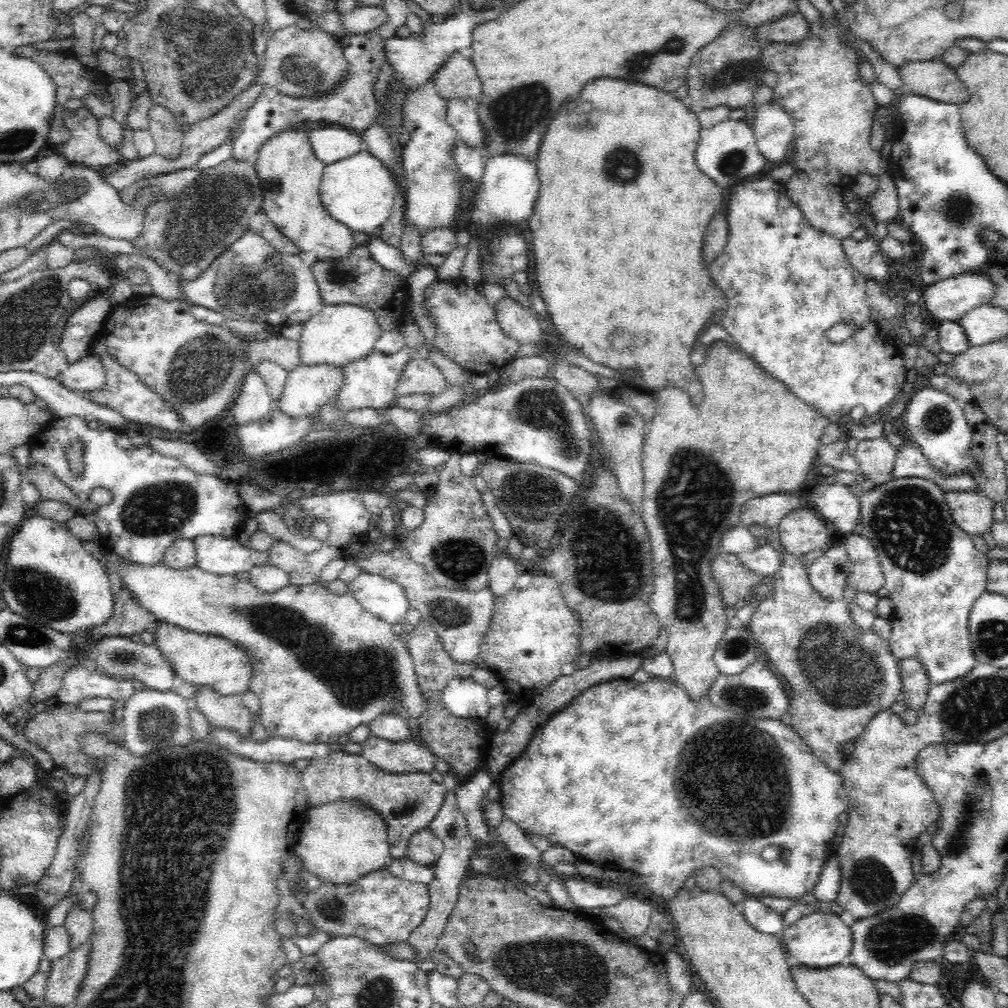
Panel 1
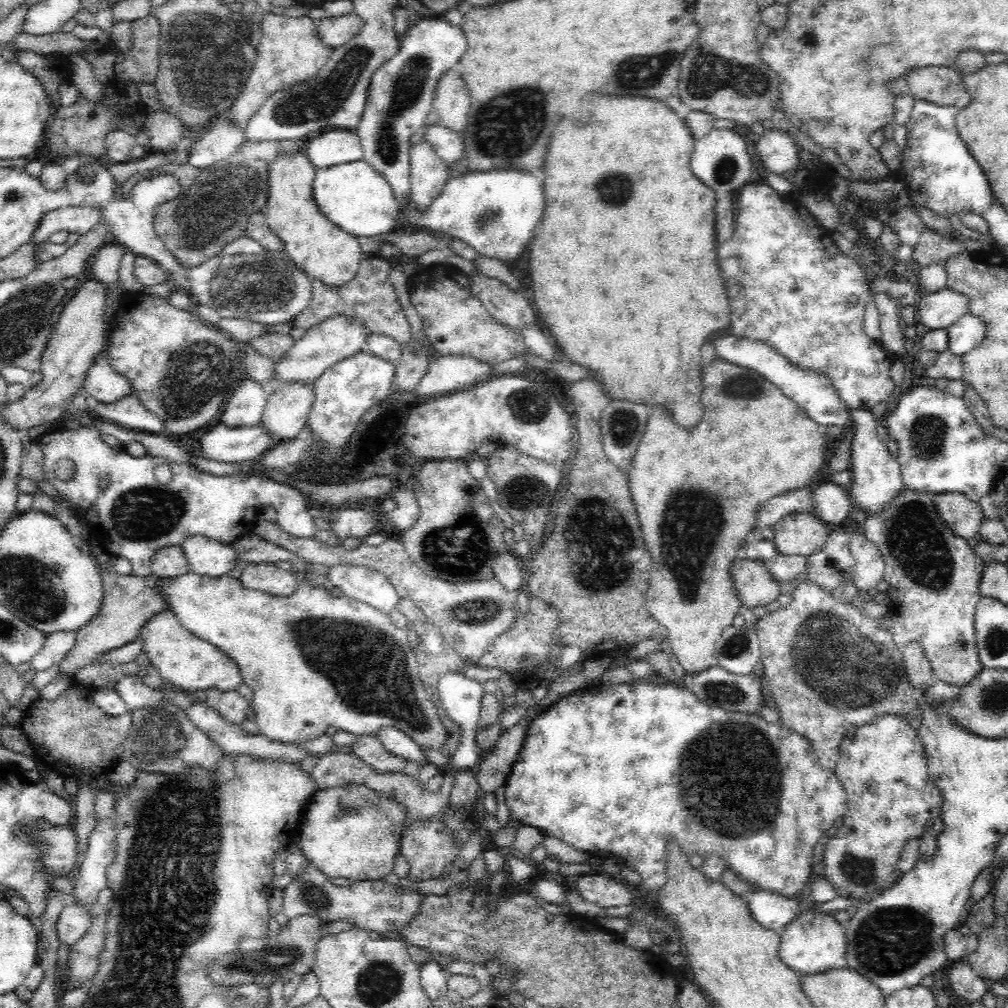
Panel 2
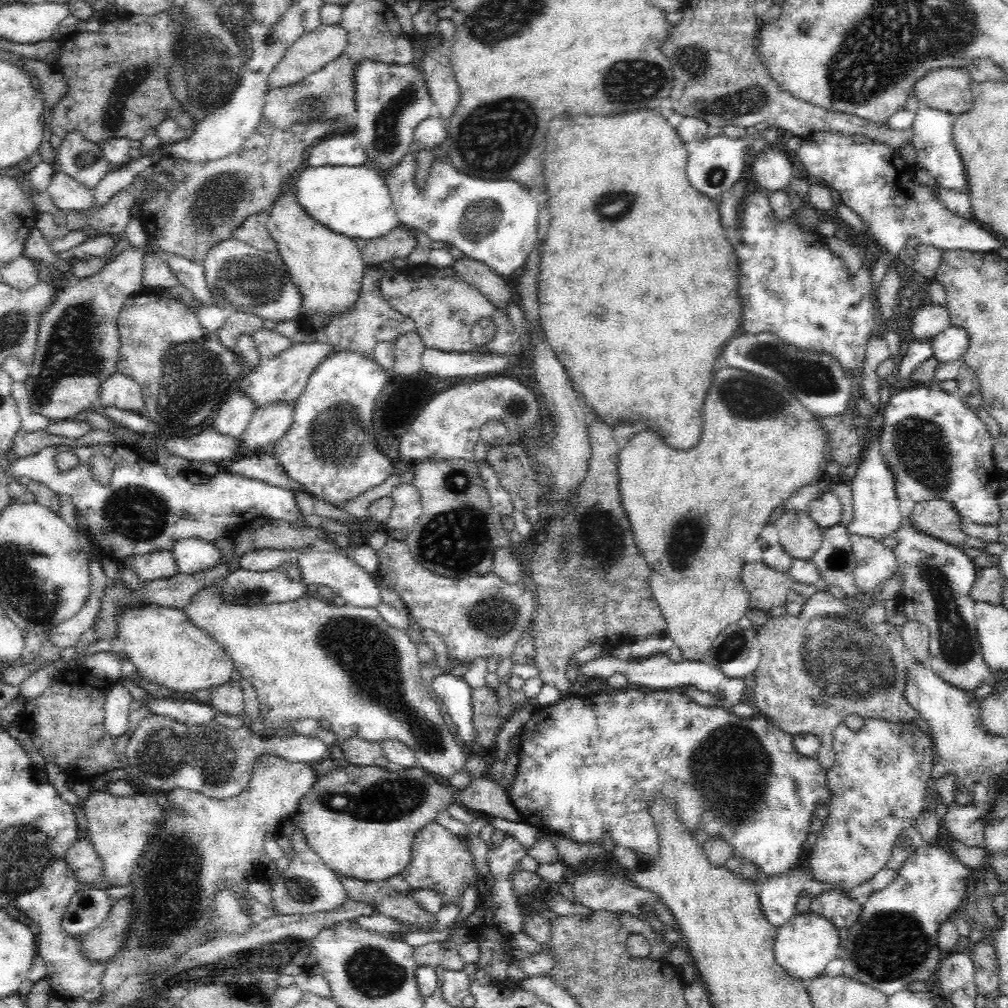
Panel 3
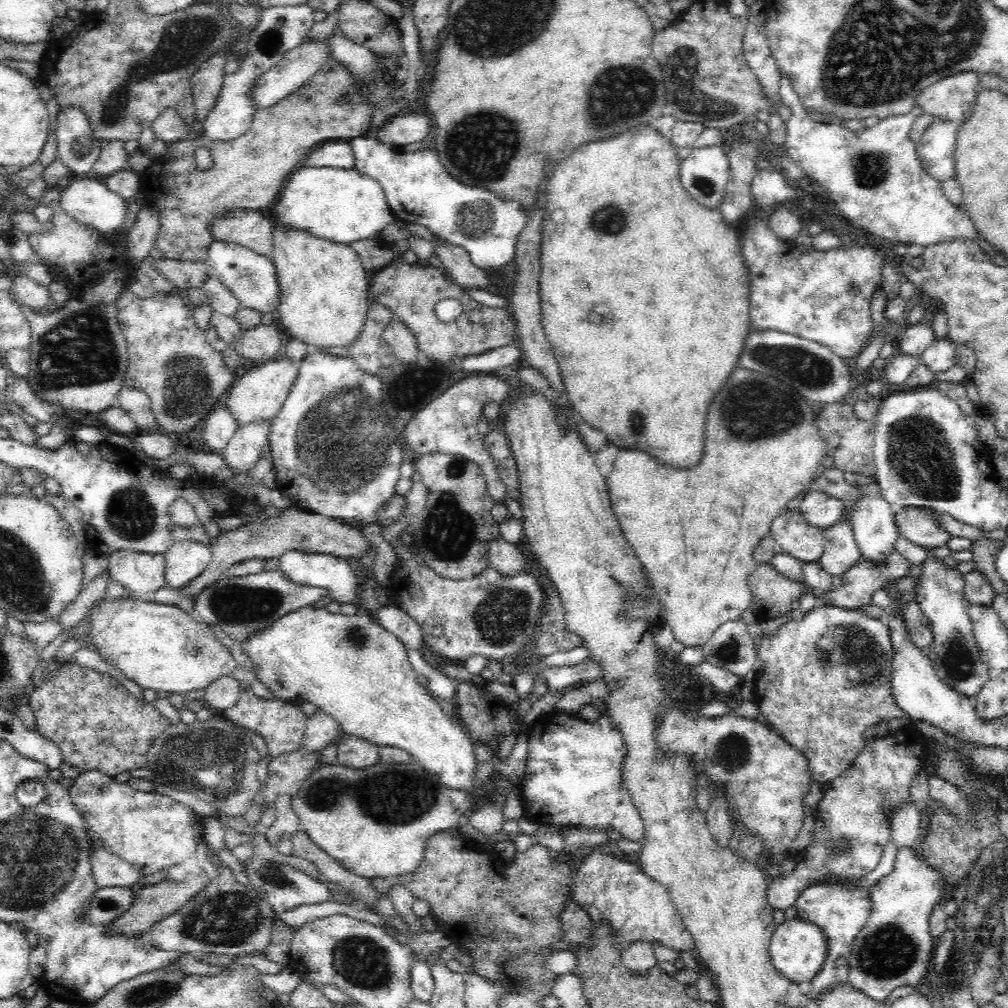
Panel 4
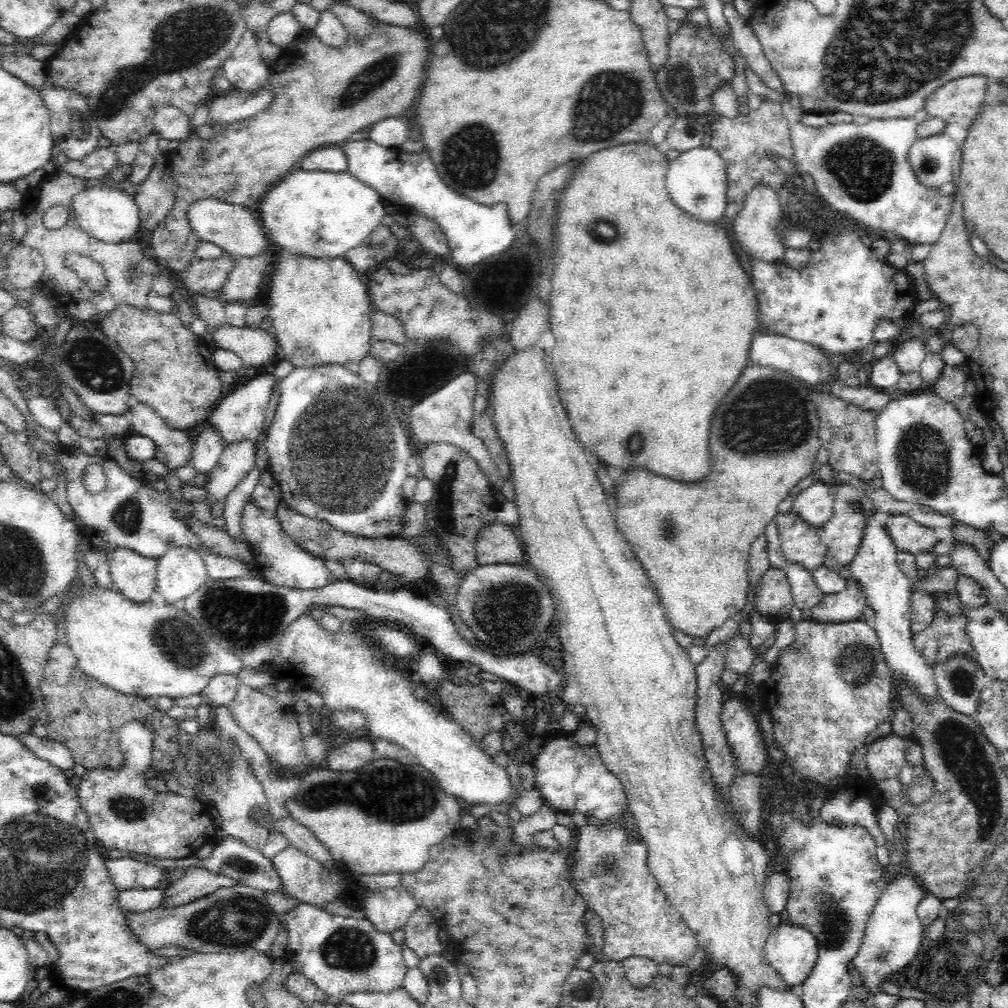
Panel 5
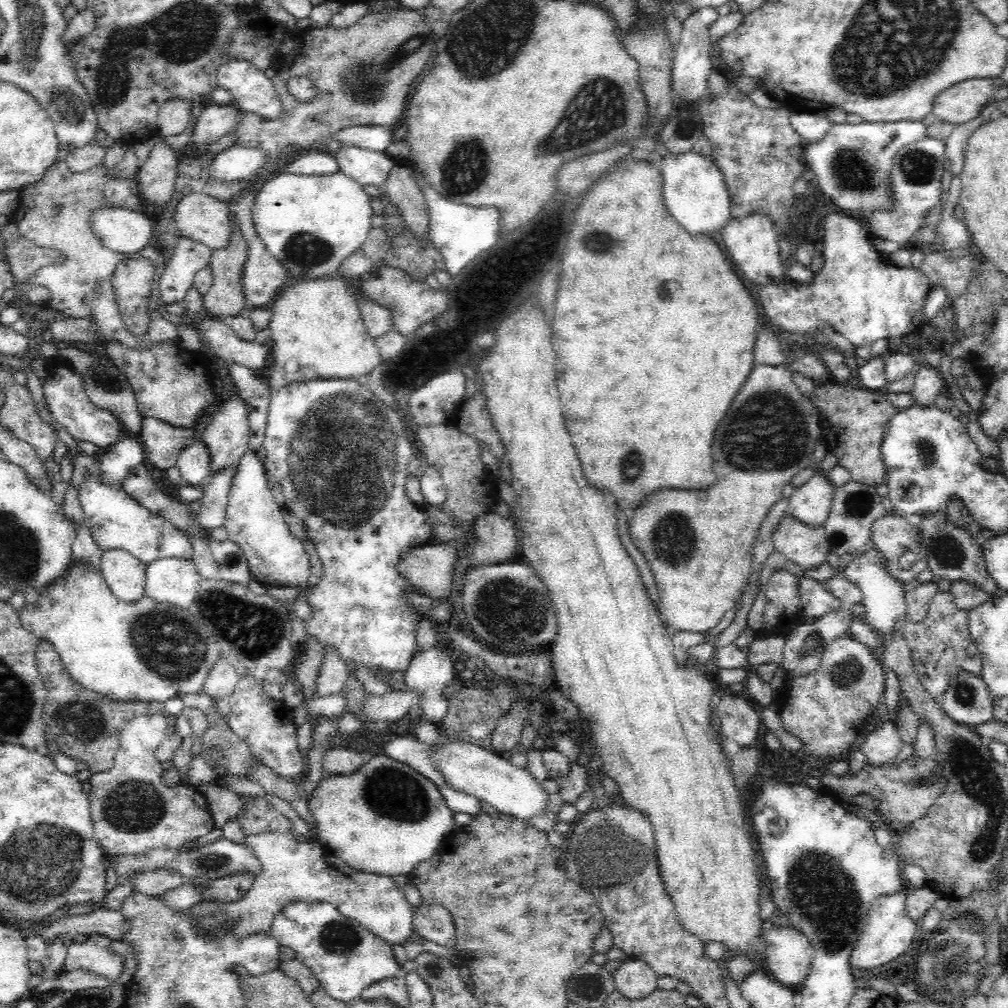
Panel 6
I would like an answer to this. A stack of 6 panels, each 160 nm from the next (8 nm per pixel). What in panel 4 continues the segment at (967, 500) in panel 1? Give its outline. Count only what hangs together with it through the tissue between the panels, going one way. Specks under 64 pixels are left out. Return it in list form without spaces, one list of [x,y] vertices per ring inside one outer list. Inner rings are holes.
[[[908,507],[896,516],[900,536],[927,550],[946,546],[951,534],[941,527],[939,515],[929,508]]]

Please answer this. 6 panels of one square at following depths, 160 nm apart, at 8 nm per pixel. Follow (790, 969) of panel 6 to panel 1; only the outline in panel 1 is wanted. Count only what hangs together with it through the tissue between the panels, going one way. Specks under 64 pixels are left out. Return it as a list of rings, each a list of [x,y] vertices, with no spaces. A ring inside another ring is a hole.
[[[819,910],[814,914],[802,917],[780,934],[780,940],[784,945],[787,957],[792,963],[802,964],[810,968],[828,968],[836,965],[850,963],[850,953],[853,949],[853,933],[850,921],[846,916]]]

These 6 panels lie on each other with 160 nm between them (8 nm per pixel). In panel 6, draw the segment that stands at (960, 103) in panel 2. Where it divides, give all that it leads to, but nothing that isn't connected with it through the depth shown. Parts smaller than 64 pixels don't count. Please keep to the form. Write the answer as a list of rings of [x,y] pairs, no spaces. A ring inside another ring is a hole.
[[[971,78],[949,86],[935,98],[931,118],[953,125],[966,124],[988,104],[996,87],[991,78]]]

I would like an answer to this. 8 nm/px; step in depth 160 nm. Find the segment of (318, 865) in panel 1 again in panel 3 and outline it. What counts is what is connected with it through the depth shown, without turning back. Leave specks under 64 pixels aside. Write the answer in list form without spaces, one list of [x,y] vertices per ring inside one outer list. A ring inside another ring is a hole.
[[[348,764],[328,774],[319,775],[316,786],[312,788],[310,794],[306,794],[306,798],[302,798],[292,821],[303,832],[307,845],[322,859],[322,863],[341,878],[369,883],[383,881],[403,872],[412,854],[410,842],[414,834],[422,826],[434,822],[438,810],[446,810],[450,804],[456,803],[475,814],[487,816],[491,814],[491,816],[520,822],[520,813],[510,803],[508,793],[489,774],[490,772],[473,780],[466,790],[456,792],[448,785],[438,784],[432,774],[420,766],[401,770]]]

